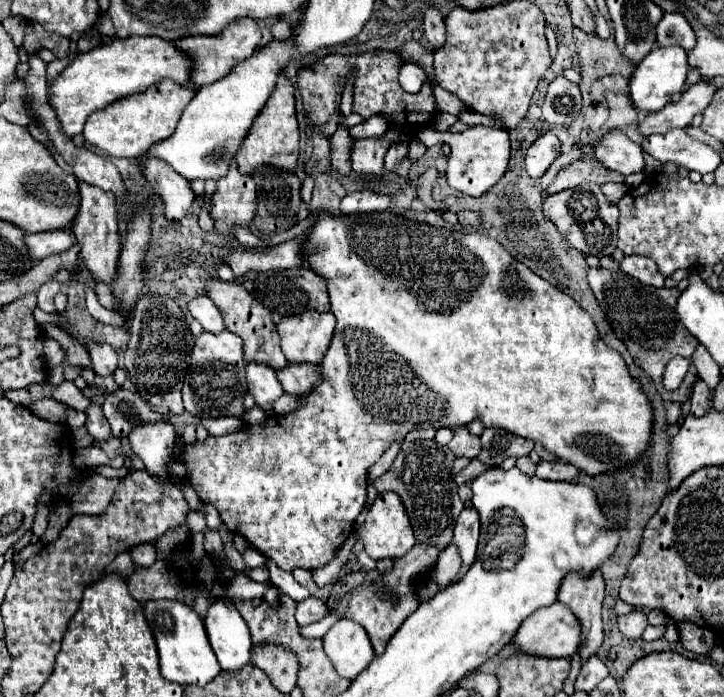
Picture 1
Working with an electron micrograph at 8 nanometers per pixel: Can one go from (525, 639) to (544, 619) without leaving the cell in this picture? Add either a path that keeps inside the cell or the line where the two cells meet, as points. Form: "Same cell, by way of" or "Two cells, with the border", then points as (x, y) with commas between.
Same cell, by way of (537, 631)

